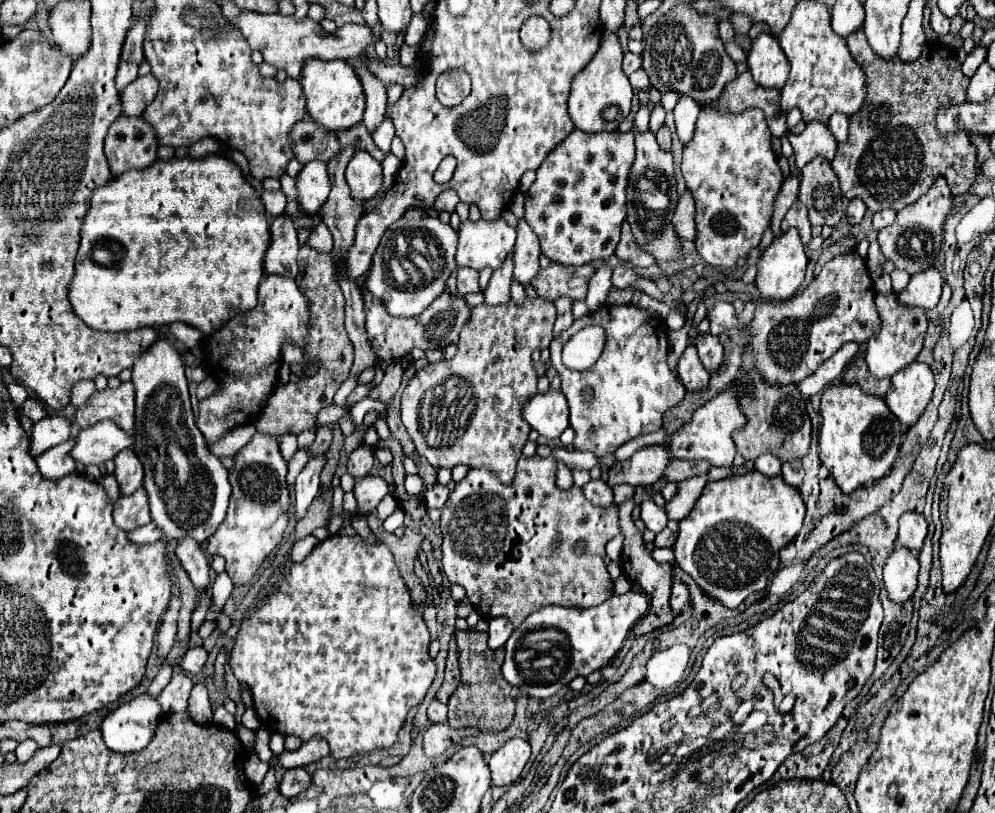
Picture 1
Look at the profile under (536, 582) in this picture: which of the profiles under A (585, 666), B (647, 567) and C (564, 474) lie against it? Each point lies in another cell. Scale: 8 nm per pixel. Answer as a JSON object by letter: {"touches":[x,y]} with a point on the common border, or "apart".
{"A":{"touches":[565,607]},"B":{"touches":[618,520]},"C":{"touches":[555,480]}}

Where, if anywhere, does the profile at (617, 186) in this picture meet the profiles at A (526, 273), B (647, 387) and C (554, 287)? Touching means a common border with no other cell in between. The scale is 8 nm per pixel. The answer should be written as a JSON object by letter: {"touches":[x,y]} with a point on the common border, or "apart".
{"A":{"touches":[534,233]},"B":"apart","C":{"touches":[563,264]}}

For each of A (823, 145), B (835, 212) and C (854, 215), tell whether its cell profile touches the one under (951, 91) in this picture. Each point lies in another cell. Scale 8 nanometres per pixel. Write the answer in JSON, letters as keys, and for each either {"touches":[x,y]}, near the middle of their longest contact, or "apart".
{"A":{"touches":[834,152]},"B":{"touches":[837,177]},"C":{"touches":[860,200]}}

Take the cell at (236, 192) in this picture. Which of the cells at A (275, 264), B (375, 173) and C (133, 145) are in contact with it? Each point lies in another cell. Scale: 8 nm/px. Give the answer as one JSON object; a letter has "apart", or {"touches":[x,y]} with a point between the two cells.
{"A":{"touches":[267,248]},"B":"apart","C":{"touches":[134,168]}}

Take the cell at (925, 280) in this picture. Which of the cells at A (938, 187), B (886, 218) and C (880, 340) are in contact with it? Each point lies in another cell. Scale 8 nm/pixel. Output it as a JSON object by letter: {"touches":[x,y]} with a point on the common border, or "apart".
{"A":{"touches":[922,269]},"B":"apart","C":{"touches":[910,306]}}

